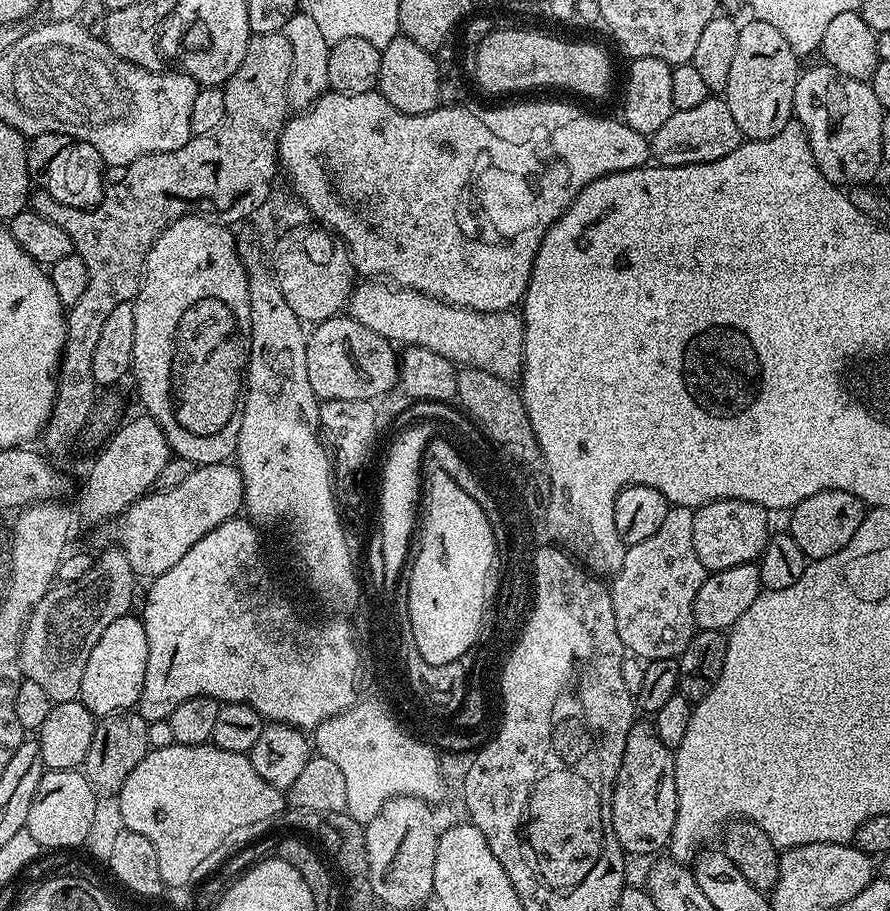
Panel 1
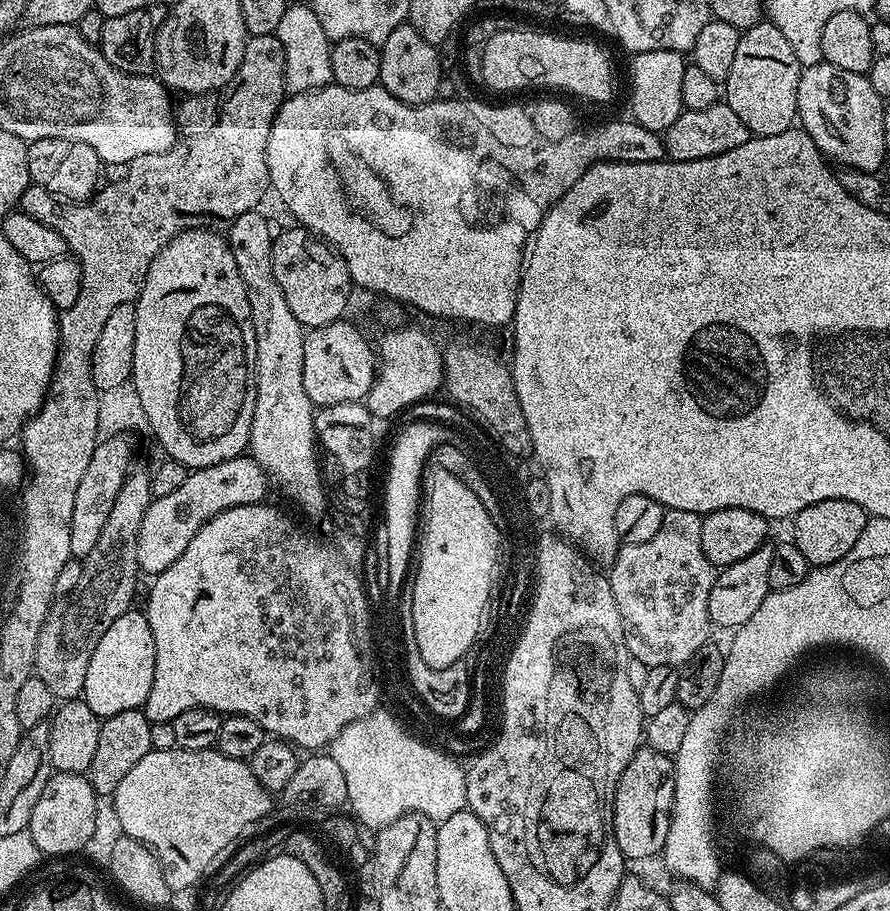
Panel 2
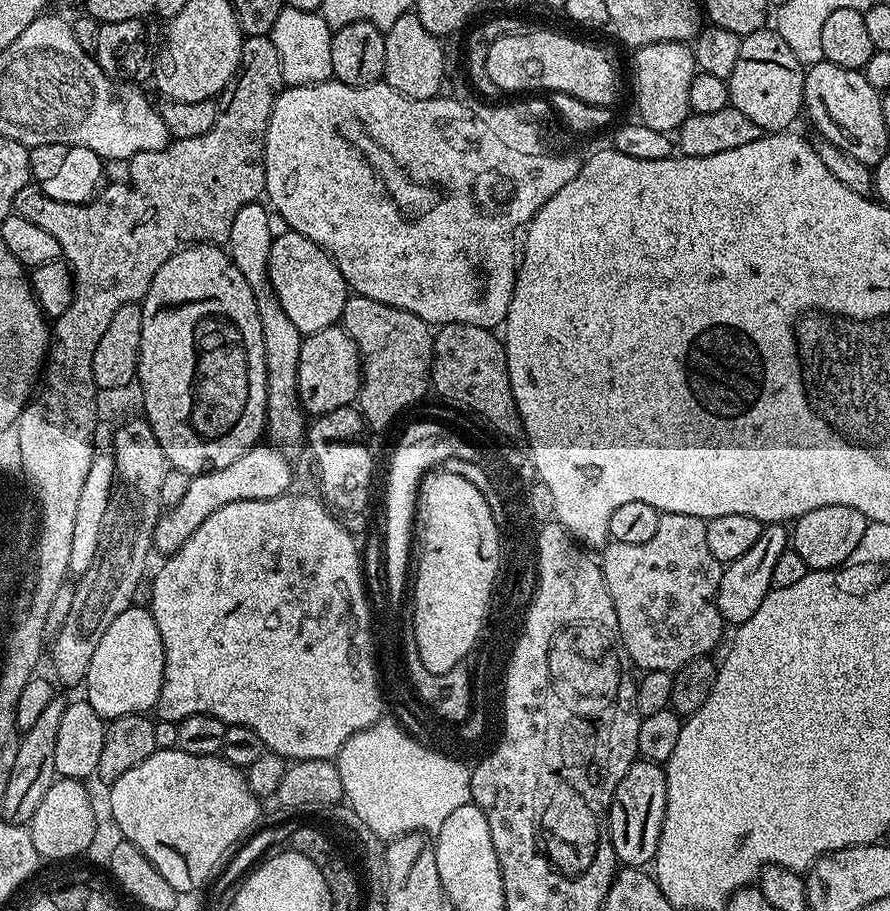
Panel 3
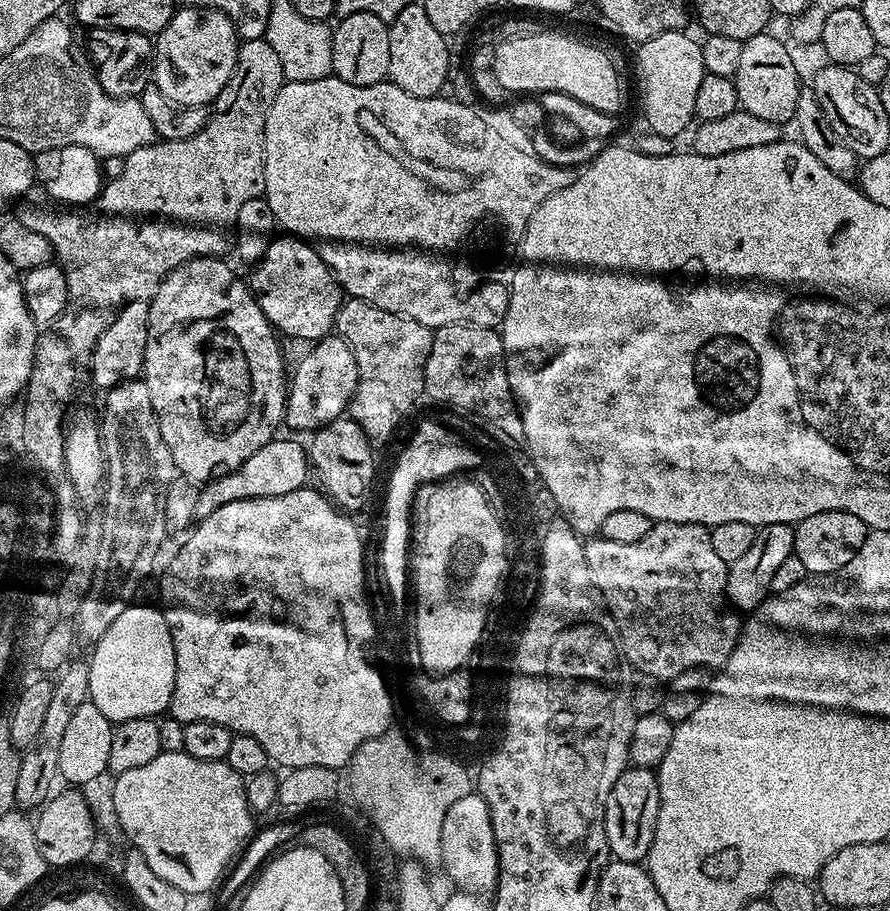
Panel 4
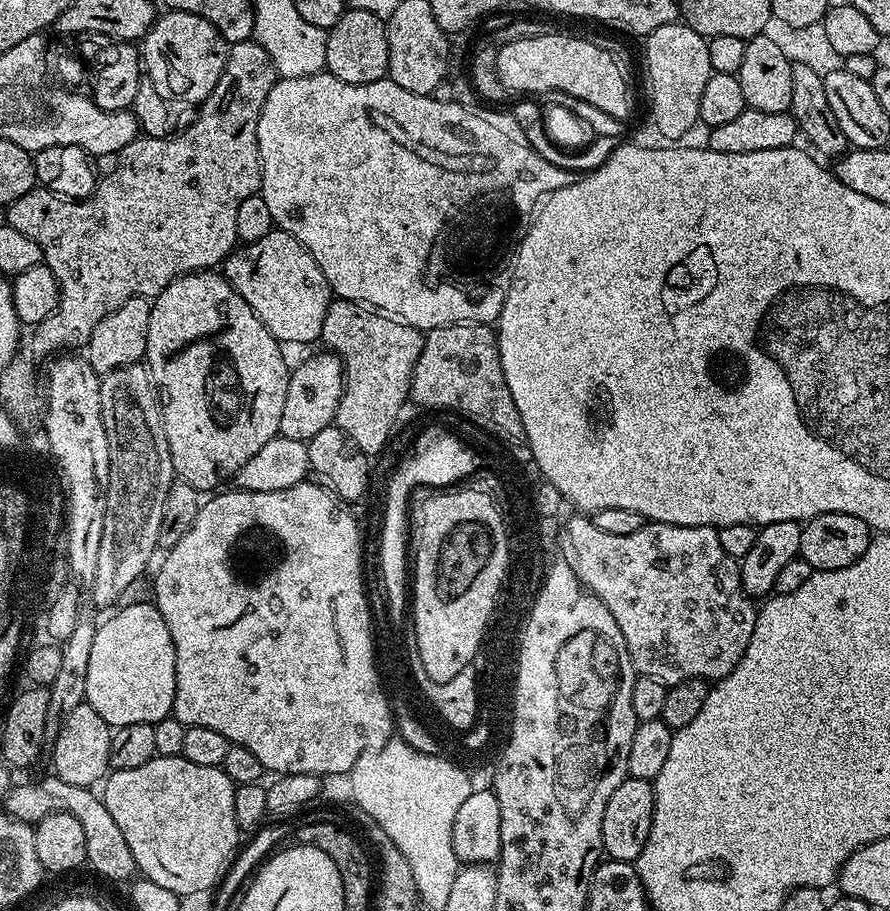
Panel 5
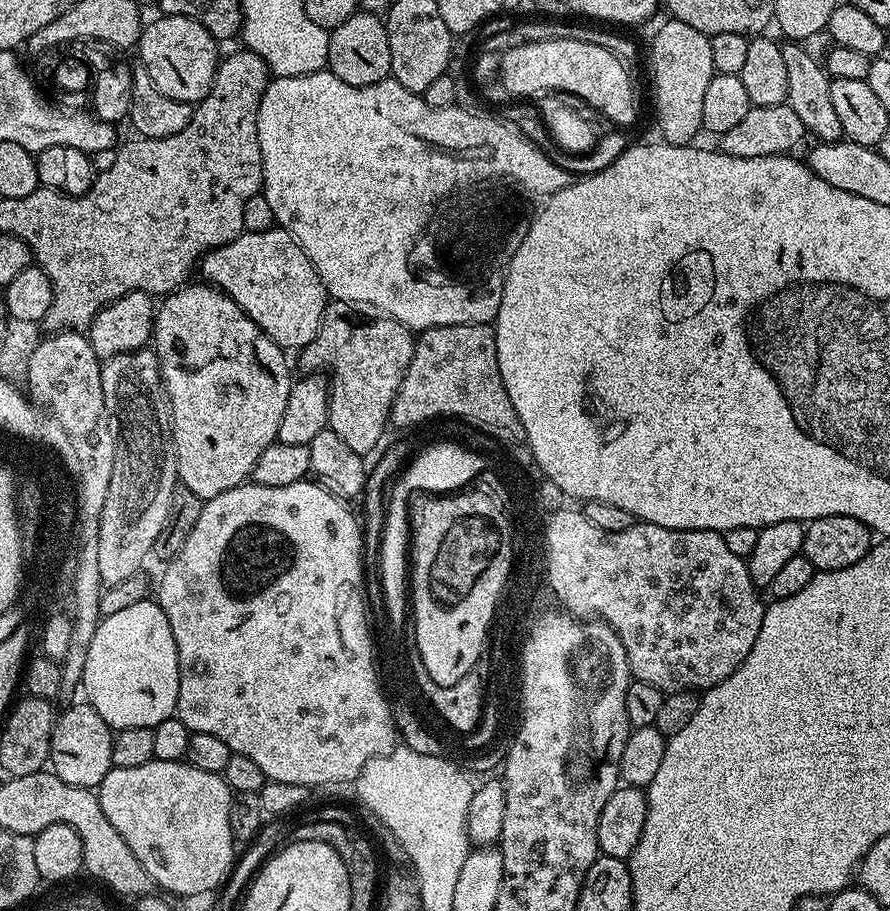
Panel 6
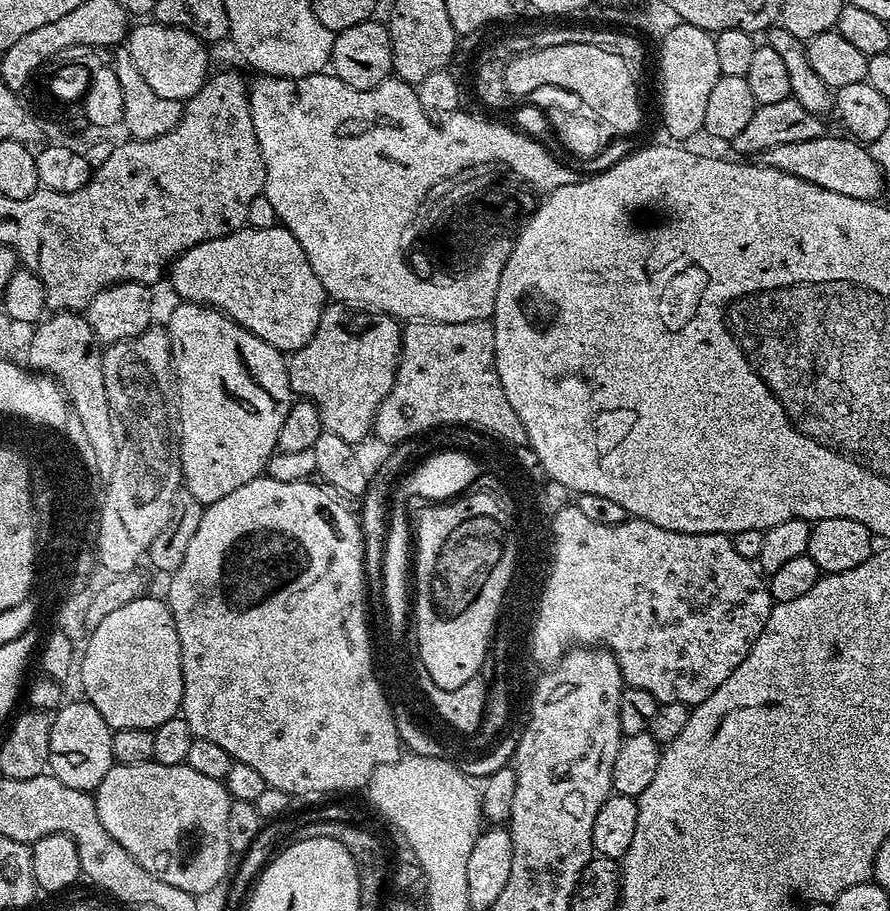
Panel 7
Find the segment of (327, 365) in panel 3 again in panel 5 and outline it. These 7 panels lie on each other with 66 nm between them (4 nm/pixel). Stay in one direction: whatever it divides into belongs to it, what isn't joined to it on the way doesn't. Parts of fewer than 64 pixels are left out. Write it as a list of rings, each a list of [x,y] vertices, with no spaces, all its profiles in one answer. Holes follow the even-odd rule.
[[[320,350],[317,356],[304,360],[291,369],[286,386],[286,402],[282,405],[279,435],[305,442],[314,438],[318,430],[333,427],[338,402],[344,393],[344,364],[331,350]]]

